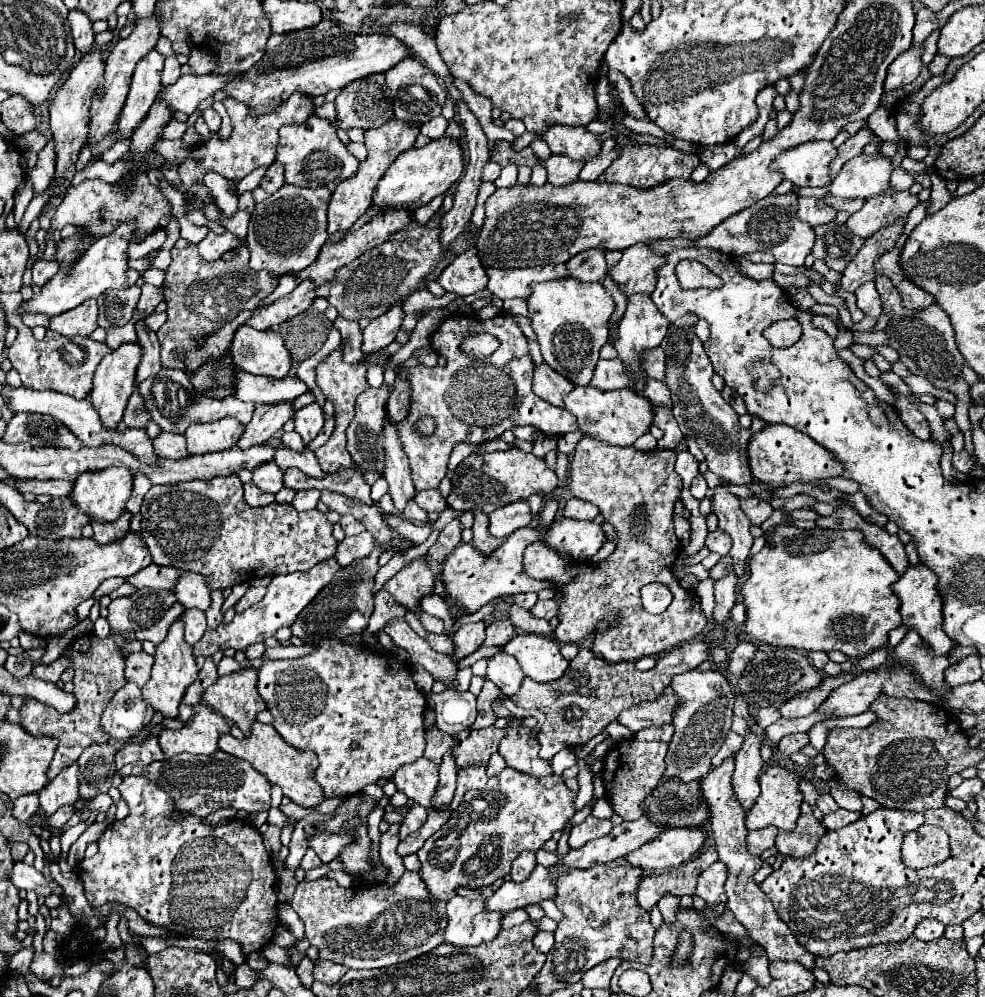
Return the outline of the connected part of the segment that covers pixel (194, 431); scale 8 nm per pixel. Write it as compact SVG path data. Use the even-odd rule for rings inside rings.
M233 417L219 419L215 423L191 425L185 431L187 451L191 455L203 455L211 451L223 451L237 445L243 433L243 425L239 425Z

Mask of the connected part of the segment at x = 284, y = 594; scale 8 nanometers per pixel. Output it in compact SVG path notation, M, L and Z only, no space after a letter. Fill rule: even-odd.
M331 557L331 559L325 559L323 563L317 563L309 571L295 571L289 575L271 577L269 593L255 607L249 607L247 611L237 613L229 625L219 625L213 631L205 631L203 639L193 645L193 655L207 657L207 655L213 655L217 649L227 649L227 647L233 647L237 651L245 651L249 645L261 643L267 637L273 637L277 633L277 629L291 627L295 623L299 611L303 611L307 607L307 603L311 603L311 599L315 599L315 595L327 583L331 583L331 579L335 577L337 571L341 571L341 565Z

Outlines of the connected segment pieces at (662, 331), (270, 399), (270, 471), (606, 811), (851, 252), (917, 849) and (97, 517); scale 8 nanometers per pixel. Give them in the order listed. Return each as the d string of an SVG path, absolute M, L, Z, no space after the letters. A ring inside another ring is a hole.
M633 295L629 299L627 311L625 311L625 317L621 319L619 335L617 335L615 343L613 343L613 347L617 349L619 359L623 361L623 365L627 367L627 373L633 379L633 385L629 387L631 391L635 391L635 393L643 393L645 391L645 385L647 385L649 375L647 375L647 371L643 371L641 357L643 357L643 351L649 351L649 349L659 347L659 343L667 335L667 325L669 325L669 321L663 315L659 315L659 311L653 305L651 297L647 297L647 295Z
M235 371L233 379L233 393L241 401L253 401L253 403L279 403L297 399L307 391L307 385L297 379L295 375L289 375L287 379L267 379L267 377L255 377L245 371Z
M275 461L263 463L263 465L255 467L255 471L253 471L253 483L261 491L275 495L283 487L283 475L285 475L285 471Z
M599 799L595 805L593 805L593 809L591 809L591 813L599 819L611 819L611 815L613 815L613 811L611 811L611 805L609 805L609 801L607 799Z
M837 223L817 225L813 227L813 231L817 237L815 237L815 247L811 253L817 259L823 259L831 269L839 273L845 271L847 263L855 257L855 253L865 243L865 239L857 237L845 225L837 225Z
M922 826L917 833L907 833L905 841L903 841L903 863L911 869L919 869L919 867L929 867L929 865L939 865L943 863L943 859L947 859L949 855L949 837L943 829Z
M107 467L99 473L83 473L75 479L71 489L71 501L79 511L83 511L91 521L115 521L125 511L125 503L129 499L133 487L133 477L125 467Z

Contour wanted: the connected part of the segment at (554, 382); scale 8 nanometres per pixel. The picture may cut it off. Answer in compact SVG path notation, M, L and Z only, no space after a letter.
M541 363L541 365L535 367L533 391L541 399L545 399L545 401L549 401L549 403L553 403L557 407L563 407L563 399L561 397L565 393L569 393L573 387L575 385L569 379L563 379L557 371L553 371L551 367L547 367L545 363Z

